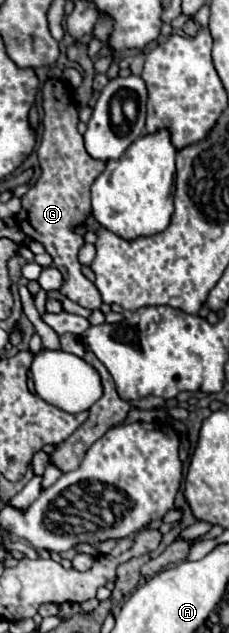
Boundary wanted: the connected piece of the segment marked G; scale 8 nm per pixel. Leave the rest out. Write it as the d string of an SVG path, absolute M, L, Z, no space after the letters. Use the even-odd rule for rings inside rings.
M50 79L44 85L44 119L38 159L42 175L36 185L22 197L22 209L16 215L20 229L34 241L40 241L52 255L54 265L64 275L62 295L82 307L98 309L102 305L100 291L92 281L82 275L78 251L84 247L84 237L74 233L74 227L90 217L90 187L106 167L102 161L94 161L86 149L82 135L78 133L78 111L70 95L70 87L64 81Z

